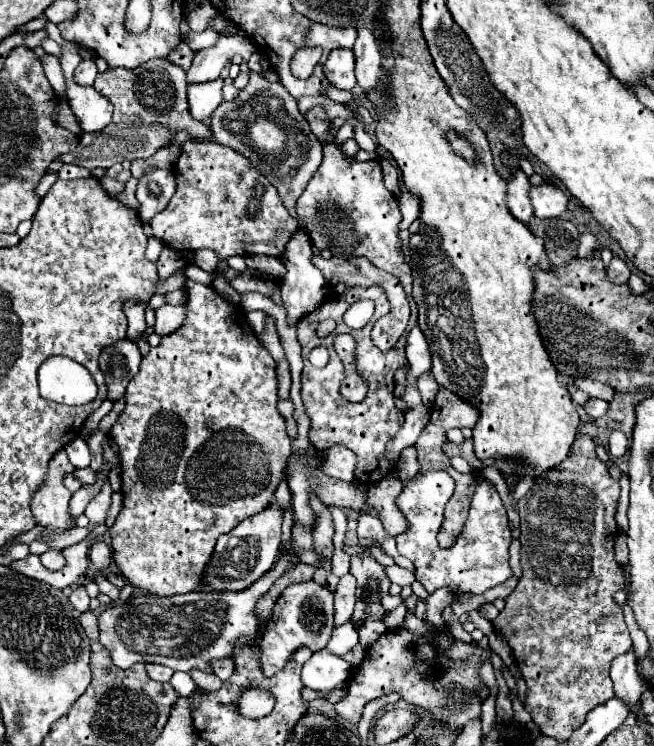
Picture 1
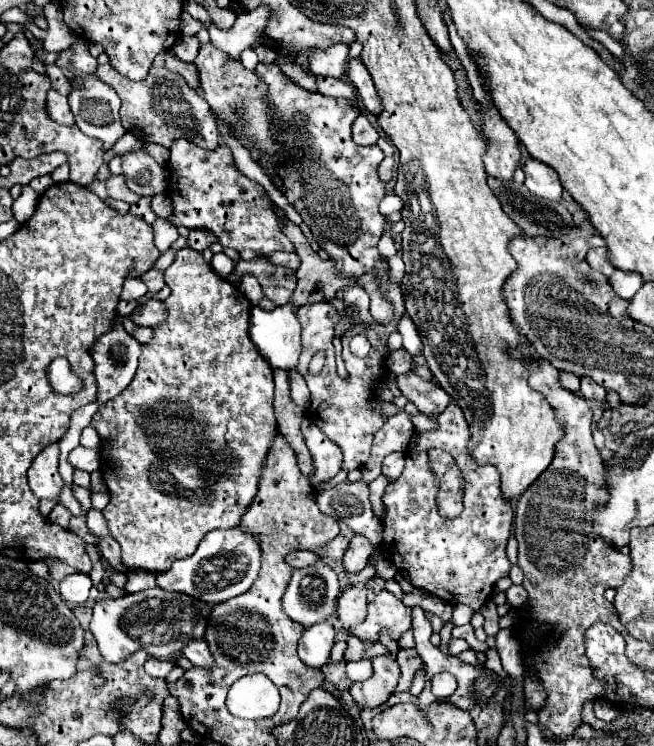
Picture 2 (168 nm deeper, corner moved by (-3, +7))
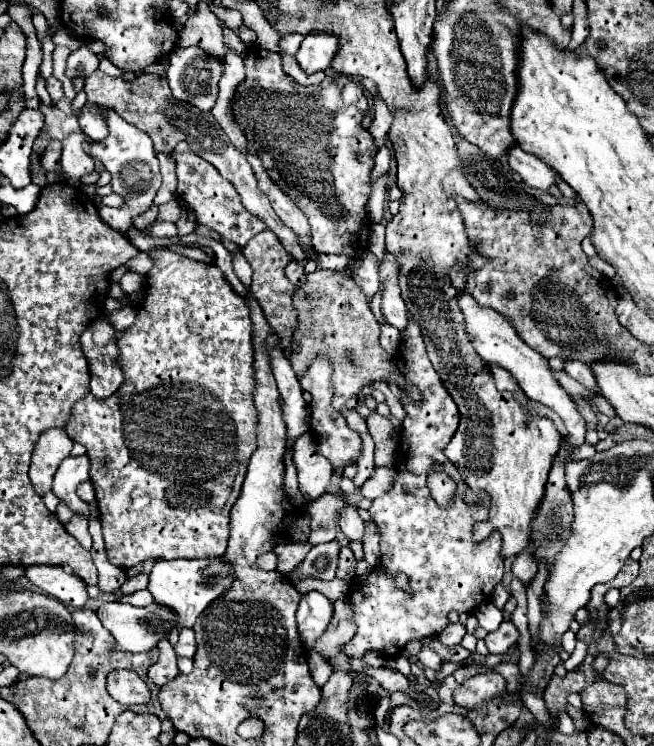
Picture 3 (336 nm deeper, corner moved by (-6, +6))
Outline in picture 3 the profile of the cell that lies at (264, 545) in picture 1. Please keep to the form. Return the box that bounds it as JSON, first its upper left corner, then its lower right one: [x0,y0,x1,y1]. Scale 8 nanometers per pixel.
[148,558,232,628]

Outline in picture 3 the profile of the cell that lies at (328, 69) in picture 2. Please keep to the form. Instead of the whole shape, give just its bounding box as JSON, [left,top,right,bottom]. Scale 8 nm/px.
[296,34,338,74]

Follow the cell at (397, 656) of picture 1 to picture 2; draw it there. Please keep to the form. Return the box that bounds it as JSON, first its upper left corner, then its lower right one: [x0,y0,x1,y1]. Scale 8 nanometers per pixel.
[349,653,401,707]

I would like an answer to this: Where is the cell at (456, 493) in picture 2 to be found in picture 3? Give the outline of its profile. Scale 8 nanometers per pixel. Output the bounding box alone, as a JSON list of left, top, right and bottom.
[428,468,456,506]

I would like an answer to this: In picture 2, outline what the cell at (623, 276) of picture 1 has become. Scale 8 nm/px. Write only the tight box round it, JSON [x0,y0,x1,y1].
[587,247,615,277]

